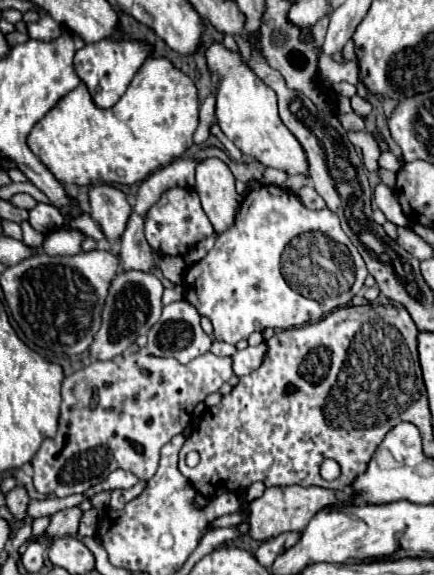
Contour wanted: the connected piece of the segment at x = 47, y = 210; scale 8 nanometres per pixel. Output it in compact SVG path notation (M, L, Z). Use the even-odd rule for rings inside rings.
M37 203L37 207L29 211L29 225L35 231L47 235L47 231L63 227L65 219L63 219L61 211L55 209L53 205L49 205L49 203Z

